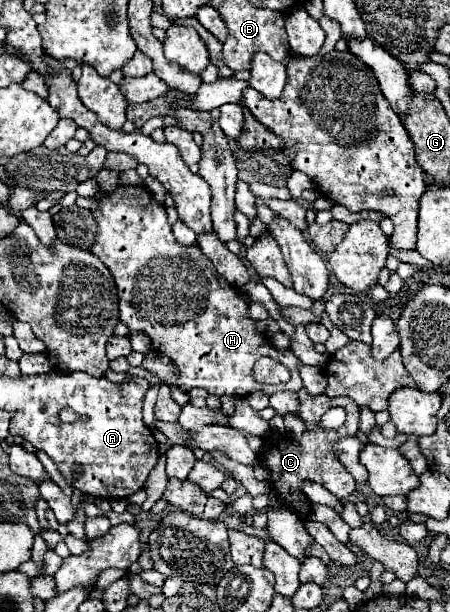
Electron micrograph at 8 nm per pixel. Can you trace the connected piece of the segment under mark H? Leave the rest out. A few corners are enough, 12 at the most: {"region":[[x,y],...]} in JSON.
{"region":[[141,185],[97,191],[91,253],[119,321],[177,387],[245,397],[259,357],[247,301]]}

